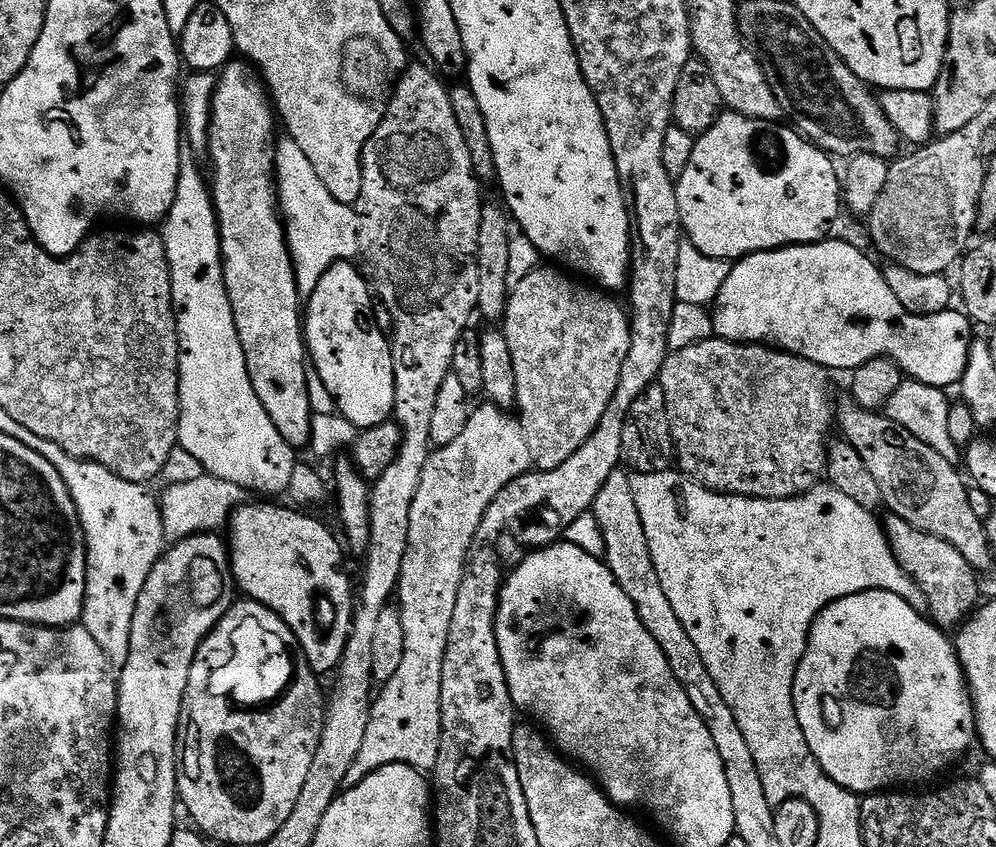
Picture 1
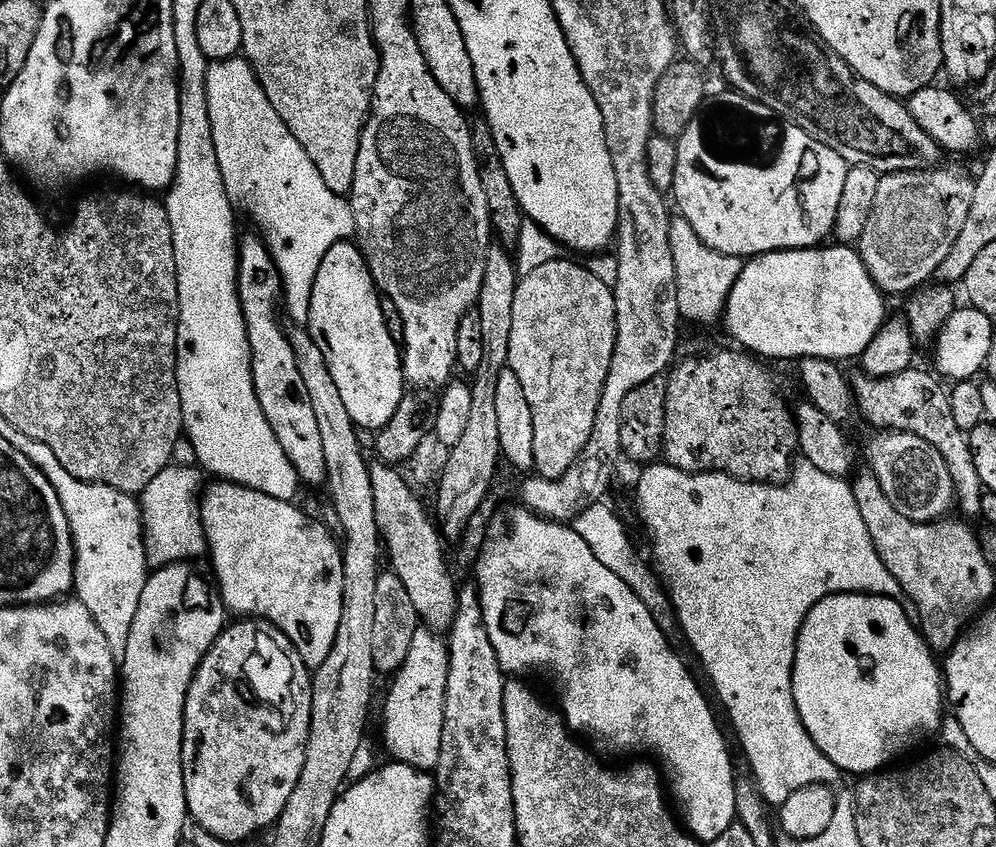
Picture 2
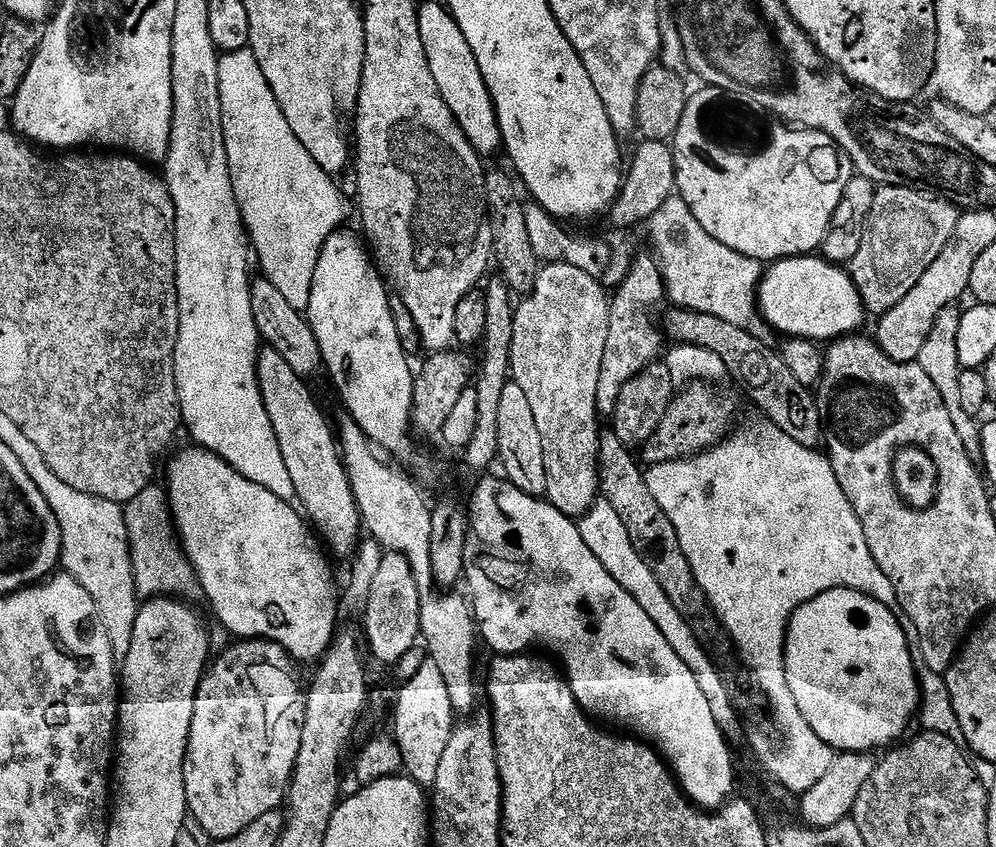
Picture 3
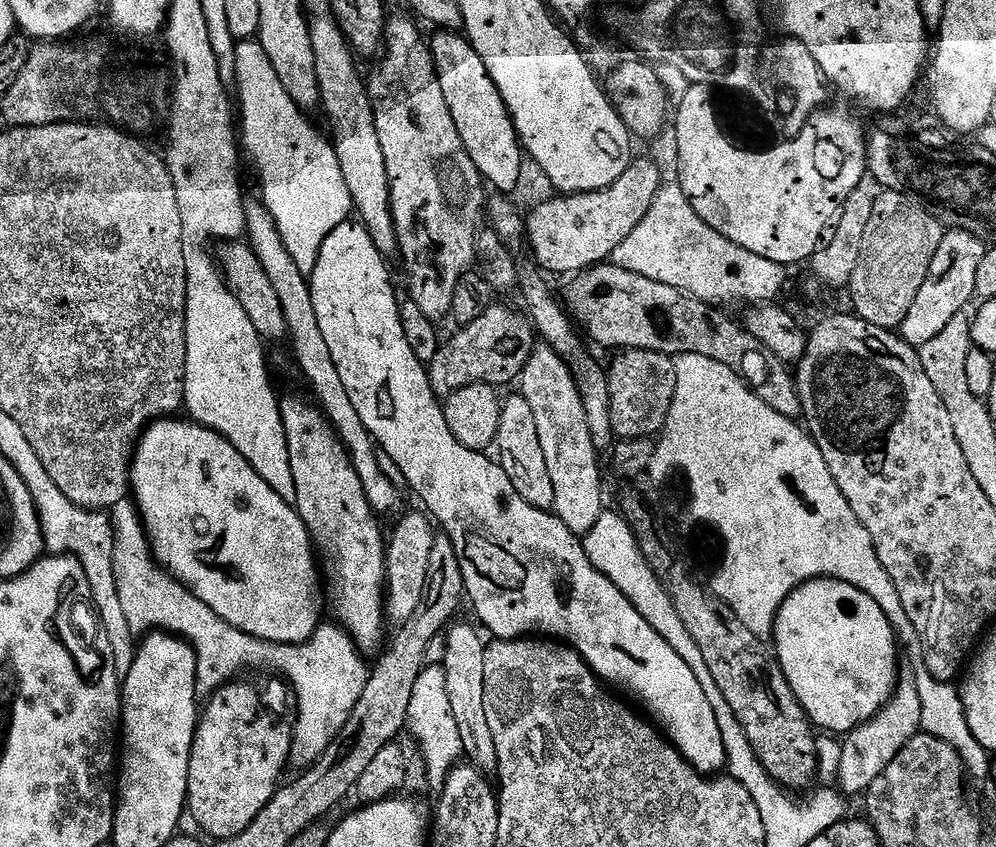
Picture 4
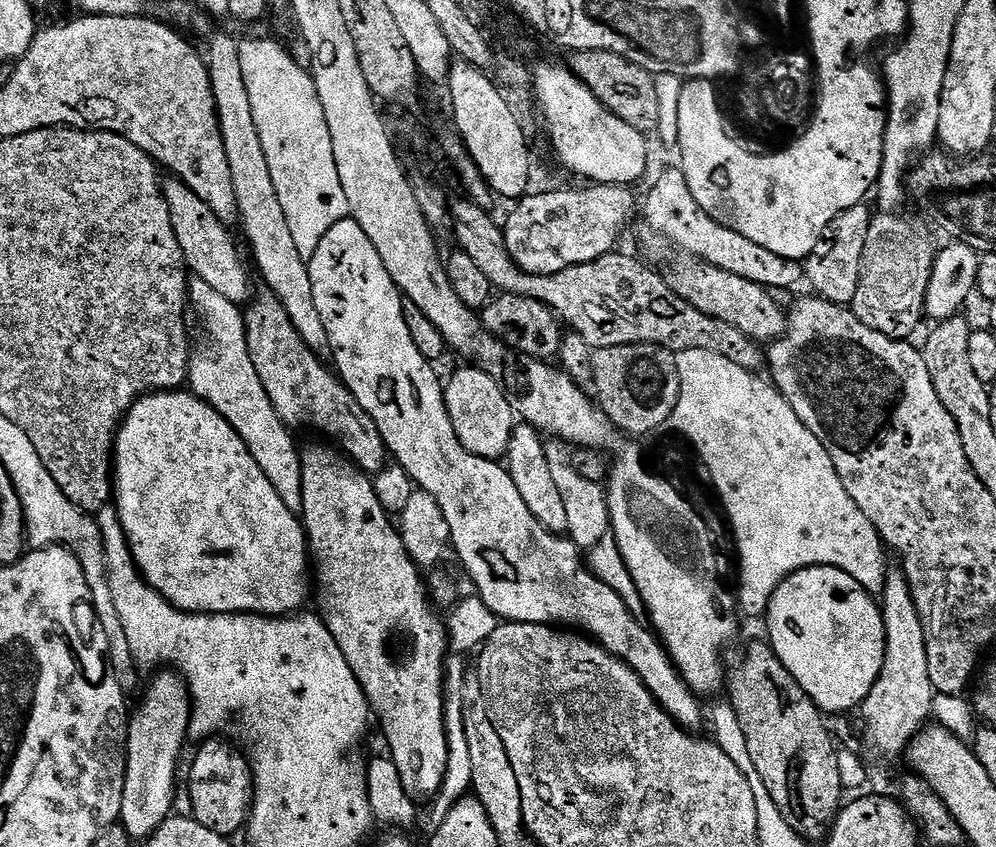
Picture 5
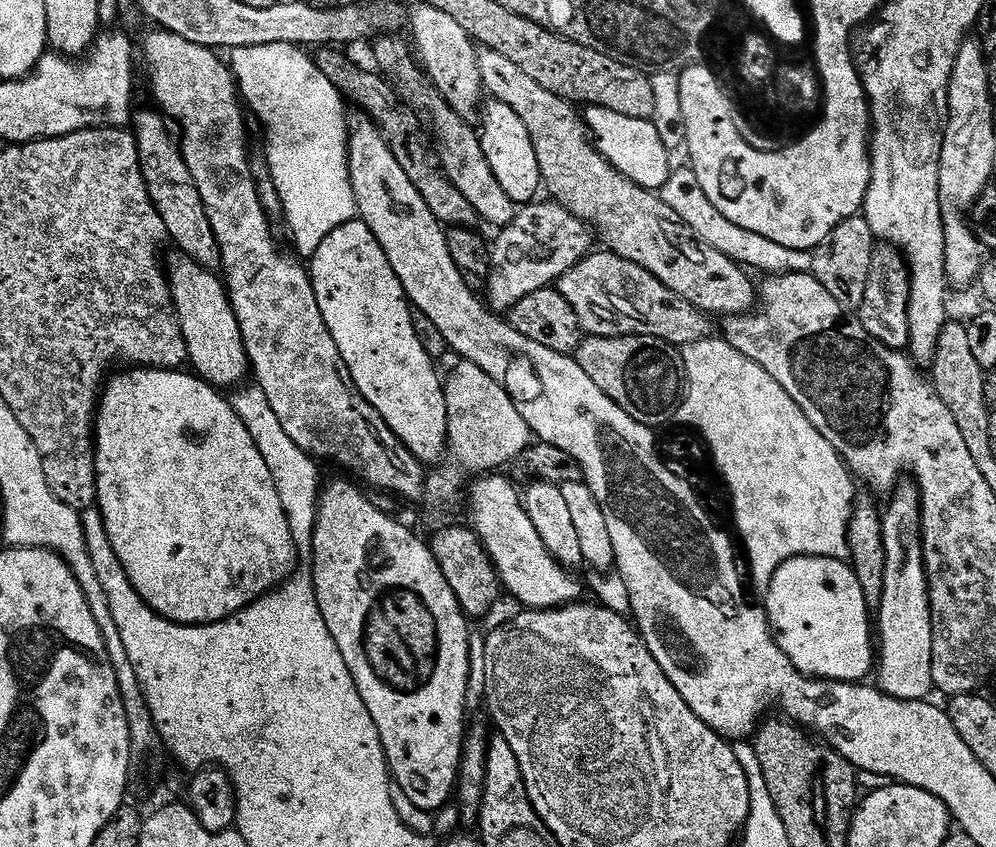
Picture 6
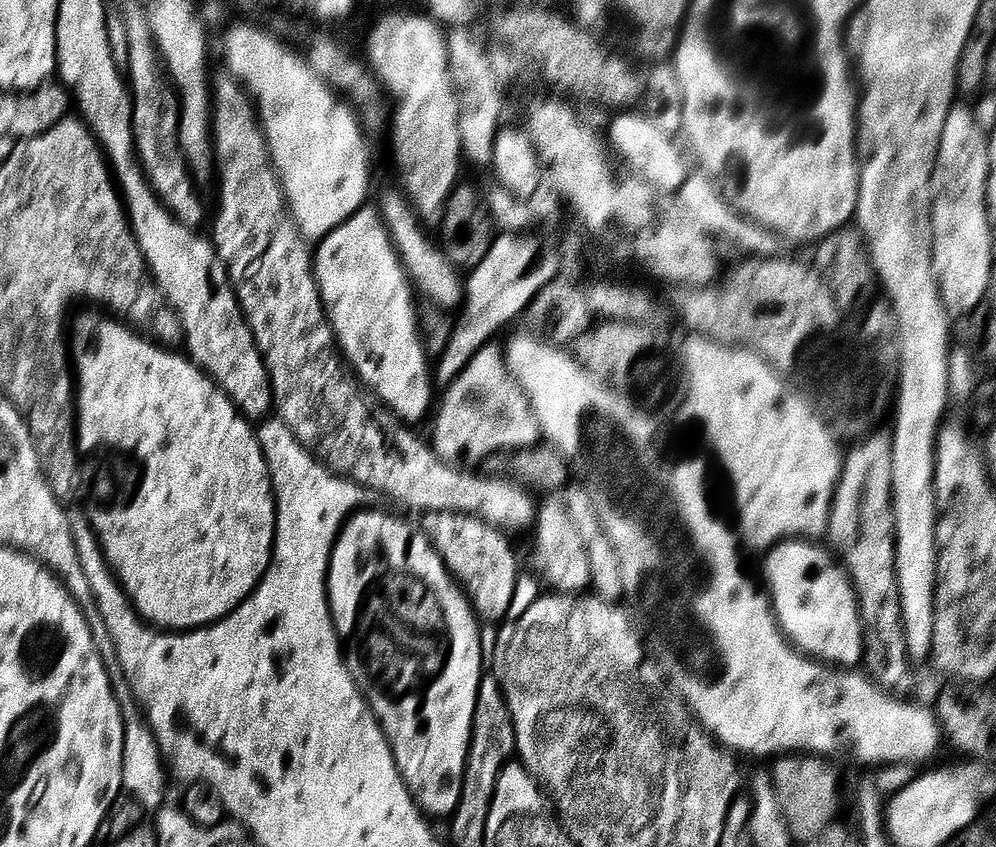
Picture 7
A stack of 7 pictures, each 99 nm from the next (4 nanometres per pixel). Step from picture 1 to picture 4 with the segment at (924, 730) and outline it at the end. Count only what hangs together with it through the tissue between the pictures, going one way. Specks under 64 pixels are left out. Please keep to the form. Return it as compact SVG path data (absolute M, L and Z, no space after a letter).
M811 580L799 584L786 602L782 602L776 616L775 640L774 655L794 690L796 701L803 706L817 729L828 731L825 733L847 734L854 731L858 725L865 724L883 710L896 688L898 641L892 623L870 594L841 580Z

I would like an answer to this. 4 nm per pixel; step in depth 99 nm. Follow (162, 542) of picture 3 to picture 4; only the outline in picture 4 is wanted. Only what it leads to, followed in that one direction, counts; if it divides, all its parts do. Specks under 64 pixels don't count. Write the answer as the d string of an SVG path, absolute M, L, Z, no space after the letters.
M129 498L118 502L110 510L112 529L114 530L114 576L118 582L118 596L122 601L122 610L126 613L126 622L130 622L133 637L140 638L149 632L171 632L192 645L196 652L198 670L196 671L196 690L200 694L211 694L223 688L225 684L237 679L241 674L248 674L251 668L268 667L269 673L283 678L294 693L294 735L292 738L291 759L303 766L311 766L324 755L332 745L332 740L346 726L358 698L370 675L369 665L364 665L365 657L357 648L352 637L335 622L321 623L312 639L304 644L275 644L254 638L218 618L202 598L193 594L180 580L175 580L165 568L157 562L152 552L152 544L144 529L144 519L135 499Z

